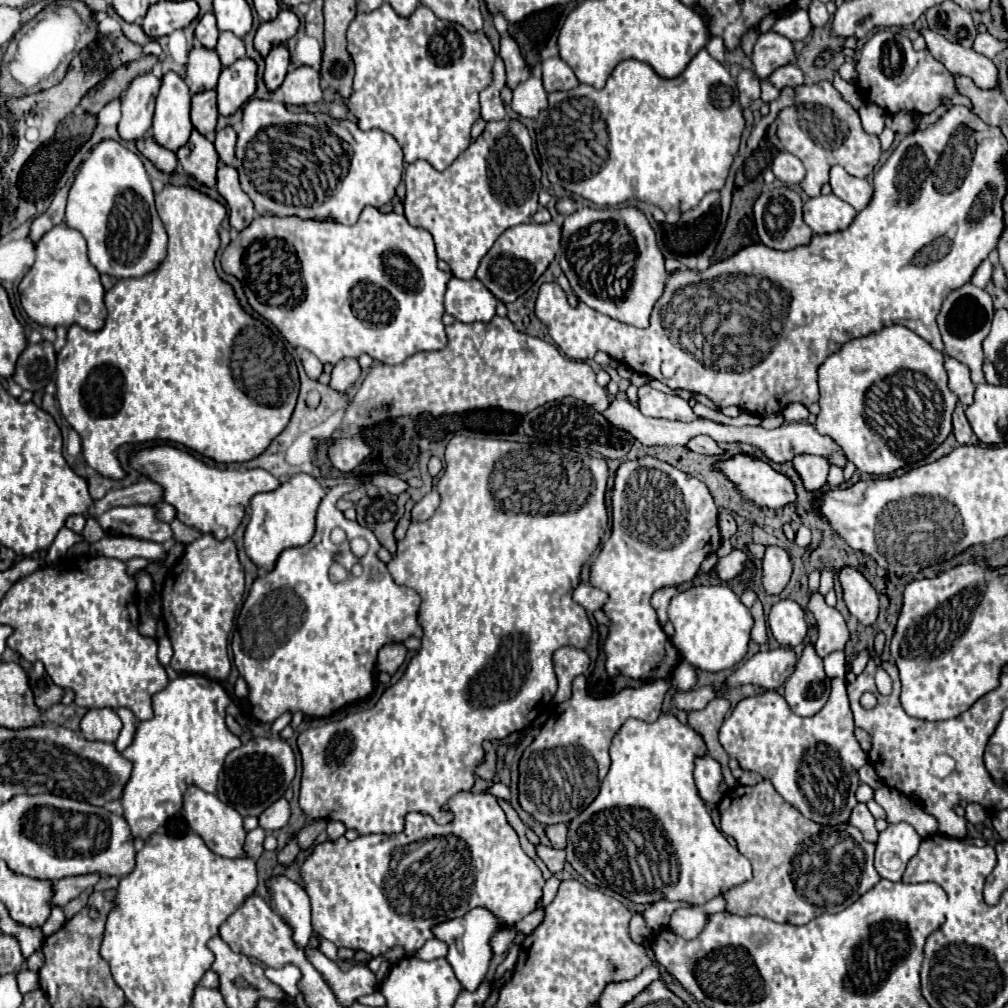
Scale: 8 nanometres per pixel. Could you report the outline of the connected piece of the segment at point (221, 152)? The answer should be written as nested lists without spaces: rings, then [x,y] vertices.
[[[228,126],[228,128],[224,128],[224,130],[220,130],[218,134],[216,134],[216,142],[214,142],[214,146],[216,146],[216,152],[218,152],[218,156],[220,156],[220,160],[224,162],[224,164],[232,164],[232,160],[234,160],[234,146],[236,146],[236,132]]]

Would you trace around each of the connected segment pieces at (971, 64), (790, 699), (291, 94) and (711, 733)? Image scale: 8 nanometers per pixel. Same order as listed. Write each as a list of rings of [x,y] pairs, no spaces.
[[[922,30],[926,38],[928,50],[940,60],[952,74],[968,76],[974,80],[974,84],[982,90],[992,90],[998,88],[998,68],[996,64],[984,56],[978,54],[970,48],[964,48],[960,44],[952,44],[944,40],[944,36],[932,32],[932,30]]]
[[[808,644],[796,664],[796,670],[784,684],[784,698],[798,716],[814,716],[824,708],[830,696],[830,678],[824,672],[822,658]]]
[[[298,66],[290,70],[280,86],[280,92],[282,92],[282,102],[286,106],[314,104],[322,100],[320,78],[316,70],[310,66]]]
[[[716,696],[704,710],[700,712],[690,712],[688,714],[688,724],[692,730],[696,730],[706,746],[708,746],[708,754],[720,762],[722,766],[722,776],[724,776],[724,782],[728,786],[736,786],[738,780],[732,776],[730,768],[728,768],[728,754],[724,752],[724,748],[720,748],[720,742],[718,742],[718,730],[724,722],[724,716],[726,712],[730,710],[730,700],[722,698],[722,696]]]

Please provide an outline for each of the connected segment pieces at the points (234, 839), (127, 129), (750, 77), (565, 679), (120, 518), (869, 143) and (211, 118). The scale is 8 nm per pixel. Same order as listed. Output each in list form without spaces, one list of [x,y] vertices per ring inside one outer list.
[[[190,786],[184,796],[184,812],[186,812],[186,820],[188,820],[190,828],[206,842],[208,848],[212,848],[212,852],[216,852],[218,856],[226,856],[226,858],[244,858],[246,856],[244,818],[234,808],[228,808],[214,794],[208,794],[196,786]]]
[[[148,72],[148,76],[138,76],[122,96],[122,118],[118,124],[118,134],[122,140],[138,140],[148,134],[152,126],[152,104],[156,102],[156,88],[160,80]]]
[[[742,68],[736,76],[738,84],[738,100],[742,108],[750,108],[760,98],[760,80],[754,76],[750,68]]]
[[[564,646],[564,648],[558,648],[554,652],[554,672],[556,672],[556,678],[558,678],[558,692],[554,694],[554,704],[560,704],[560,702],[570,698],[572,680],[576,676],[584,674],[588,664],[590,664],[590,658],[580,648]]]
[[[120,506],[96,516],[96,522],[106,532],[124,536],[140,536],[152,542],[170,542],[172,528],[156,516],[154,506]]]
[[[826,80],[812,86],[796,86],[794,104],[776,116],[776,120],[766,130],[766,136],[780,152],[794,154],[806,166],[806,178],[800,186],[808,196],[820,196],[832,166],[840,164],[848,174],[866,178],[882,154],[878,136],[864,132],[858,112],[842,98],[832,82]]]
[[[200,92],[192,96],[192,106],[190,106],[190,122],[200,134],[210,134],[216,128],[216,92]]]

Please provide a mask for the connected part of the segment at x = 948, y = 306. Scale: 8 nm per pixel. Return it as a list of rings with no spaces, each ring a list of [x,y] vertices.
[[[970,282],[964,284],[962,288],[954,290],[948,294],[948,298],[942,304],[942,310],[938,314],[938,328],[942,332],[944,340],[944,354],[966,364],[972,374],[974,384],[984,384],[984,372],[982,372],[982,340],[990,332],[994,308],[992,308],[992,298],[986,290],[972,286]]]

